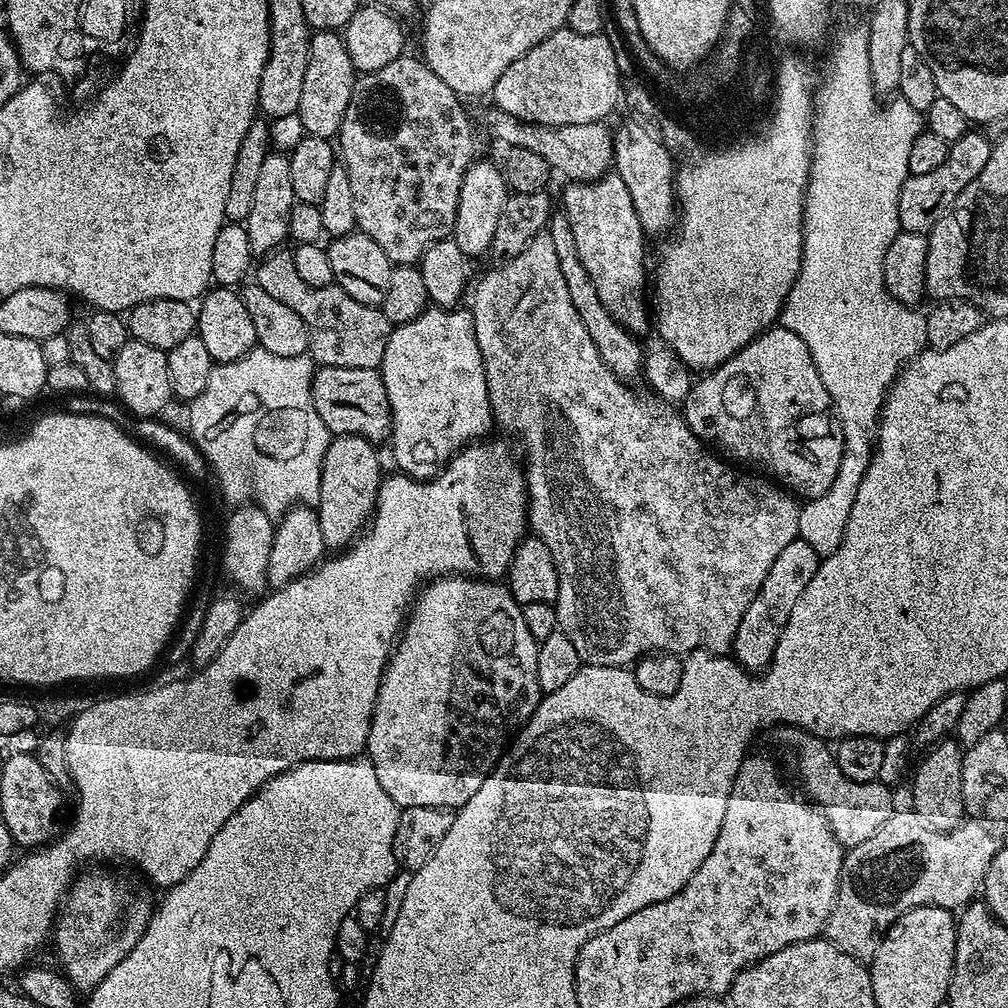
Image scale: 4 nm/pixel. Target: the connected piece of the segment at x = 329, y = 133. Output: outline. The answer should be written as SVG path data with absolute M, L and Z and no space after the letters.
M313 31L310 54L306 62L306 78L302 81L302 102L299 110L307 135L332 140L339 133L357 79L358 73L344 45L343 35L339 31Z

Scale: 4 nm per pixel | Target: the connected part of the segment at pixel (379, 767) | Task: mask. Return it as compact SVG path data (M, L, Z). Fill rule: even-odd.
M472 574L433 578L417 591L416 599L412 602L404 627L394 645L394 651L384 667L378 686L378 698L374 702L366 755L374 766L374 774L378 774L378 782L382 782L382 790L386 790L390 798L394 798L400 809L410 806L434 806L459 810L466 802L470 802L470 798L474 798L474 794L478 794L478 786L482 786L484 779L496 767L510 741L527 724L536 707L540 705L541 699L542 693L538 682L538 642L530 634L530 629L522 618L522 606L513 598L511 591L495 579L477 578Z

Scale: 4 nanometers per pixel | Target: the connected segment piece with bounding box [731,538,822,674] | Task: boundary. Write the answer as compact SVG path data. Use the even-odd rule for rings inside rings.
M797 538L774 558L774 566L770 566L770 574L766 574L766 582L758 590L754 602L742 614L742 622L736 631L736 637L732 639L731 651L737 664L747 668L753 674L760 674L767 669L768 663L774 658L774 650L778 646L778 638L790 618L790 610L794 610L794 602L806 590L810 578L820 565L821 556L816 553L810 542Z

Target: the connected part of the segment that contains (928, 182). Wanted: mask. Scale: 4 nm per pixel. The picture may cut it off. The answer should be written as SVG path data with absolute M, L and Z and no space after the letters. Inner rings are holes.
M969 130L962 138L958 138L948 149L946 162L930 170L930 174L909 176L898 194L898 218L901 229L905 232L919 232L927 234L940 220L941 216L956 203L958 194L982 174L986 162L990 162L993 141L983 136L983 131Z

